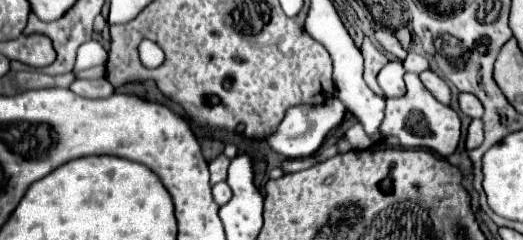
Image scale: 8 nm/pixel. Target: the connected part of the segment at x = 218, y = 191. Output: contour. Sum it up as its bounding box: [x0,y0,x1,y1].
[212,181,232,205]

